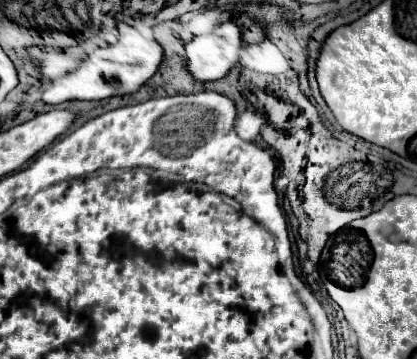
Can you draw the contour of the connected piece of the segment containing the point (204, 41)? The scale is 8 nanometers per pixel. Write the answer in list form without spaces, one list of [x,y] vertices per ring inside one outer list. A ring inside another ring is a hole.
[[[229,21],[217,25],[207,35],[193,37],[187,45],[187,71],[199,81],[221,79],[239,61],[241,29]]]

